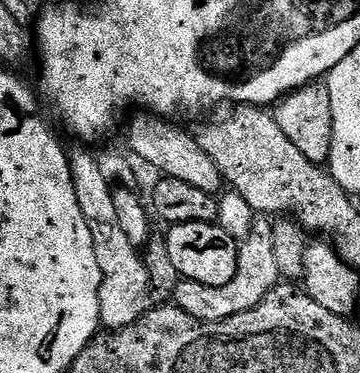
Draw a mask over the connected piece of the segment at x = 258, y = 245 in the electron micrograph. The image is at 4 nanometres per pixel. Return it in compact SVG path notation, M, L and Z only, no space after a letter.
M255 218L252 233L248 233L248 237L241 240L238 248L236 277L232 277L232 281L228 281L228 285L219 287L200 285L191 279L179 282L173 295L173 306L188 313L197 322L219 323L228 317L236 317L236 313L244 313L248 309L260 305L260 301L264 301L264 297L268 297L272 288L279 286L280 283L272 237L273 227L274 224L269 218Z

